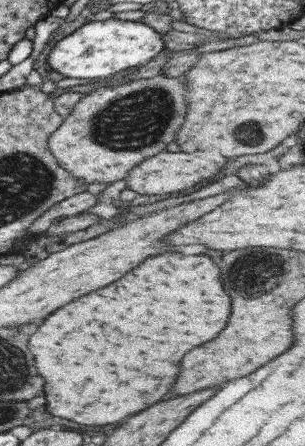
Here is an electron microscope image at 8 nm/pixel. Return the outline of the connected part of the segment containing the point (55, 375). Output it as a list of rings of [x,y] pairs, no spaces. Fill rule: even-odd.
[[[177,252],[159,254],[131,274],[101,290],[89,292],[49,314],[29,336],[29,350],[39,376],[45,378],[47,410],[53,416],[85,426],[119,422],[159,402],[179,374],[179,360],[191,348],[211,340],[229,318],[229,296],[219,282],[219,270],[207,256],[183,256]]]

